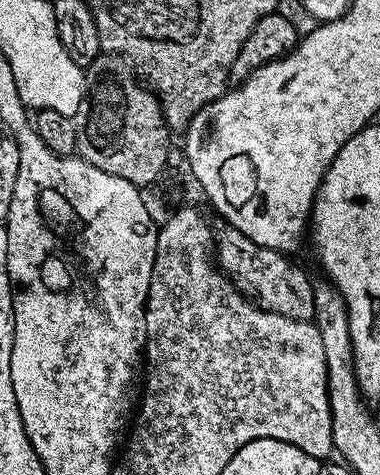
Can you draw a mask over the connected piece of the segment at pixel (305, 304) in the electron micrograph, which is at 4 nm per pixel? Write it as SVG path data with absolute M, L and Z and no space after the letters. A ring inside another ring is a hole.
M225 224L222 227L222 230L218 229L215 234L215 262L221 273L232 282L233 287L243 297L248 298L249 301L254 302L263 310L270 310L299 322L313 321L313 313L315 312L314 283L309 282L308 276L303 271L296 270L285 259L288 257L282 251L263 248L259 244L255 244L247 236L243 236L243 232L239 232L231 225Z

